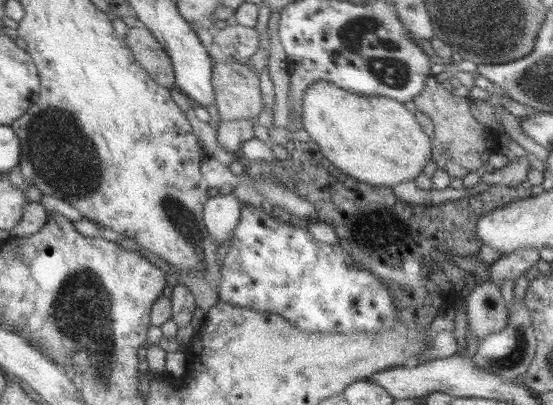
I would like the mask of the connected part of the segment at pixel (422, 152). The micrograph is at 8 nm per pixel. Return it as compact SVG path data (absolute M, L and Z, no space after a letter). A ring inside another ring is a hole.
M329 81L312 82L302 98L303 126L321 149L321 152L341 172L373 184L391 186L414 180L423 172L432 155L432 138L419 125L415 116L405 108L404 103L389 97L372 97L352 93Z

